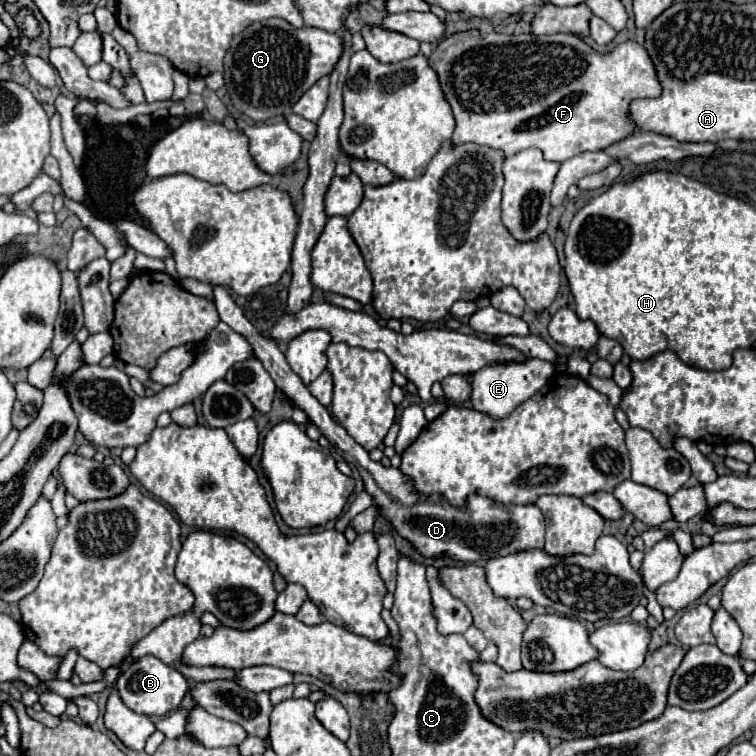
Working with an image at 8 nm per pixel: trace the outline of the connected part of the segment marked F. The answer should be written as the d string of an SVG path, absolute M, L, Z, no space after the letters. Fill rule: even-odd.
M467 30L439 42L429 56L429 66L437 72L441 90L457 122L451 136L453 146L475 142L503 150L505 158L533 146L543 152L545 160L561 164L565 158L573 158L581 152L603 150L633 134L633 126L629 126L629 118L625 118L625 106L629 106L633 98L657 98L657 94L661 94L661 86L653 74L653 62L649 62L649 54L643 46L623 42L613 52L599 54L573 34L507 36Z

